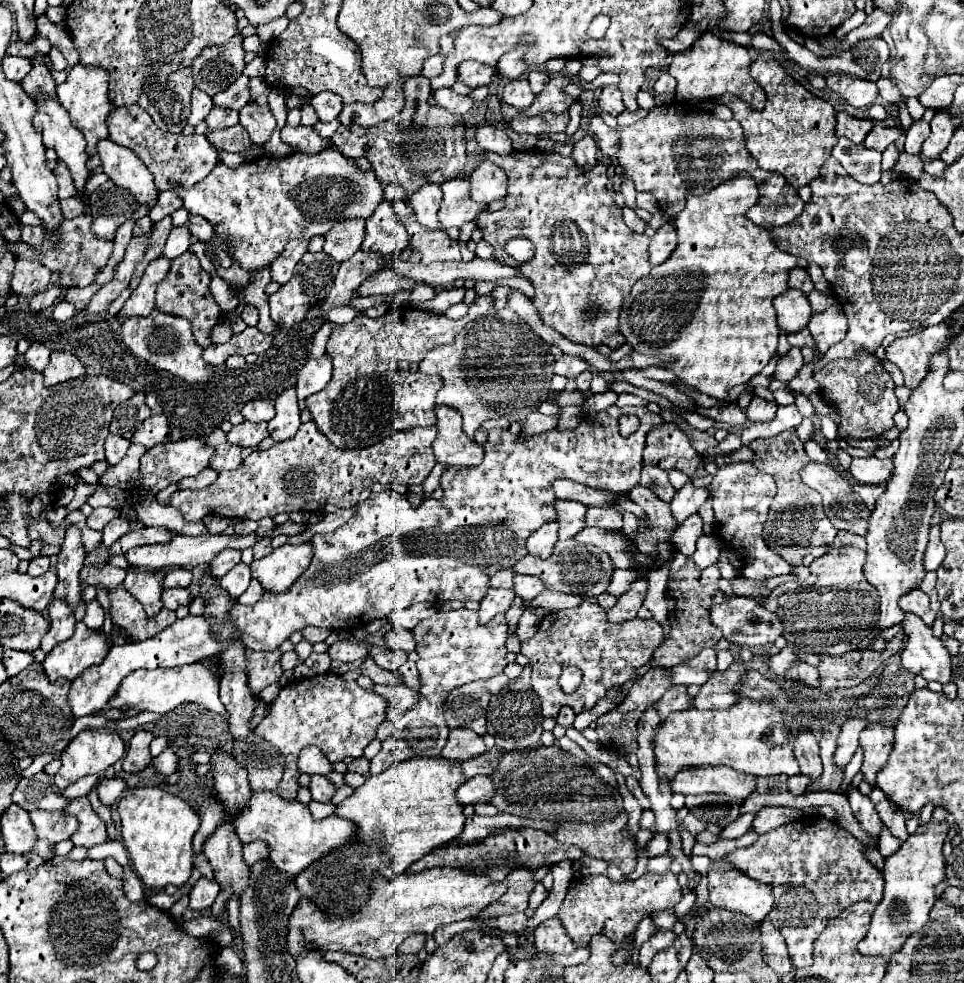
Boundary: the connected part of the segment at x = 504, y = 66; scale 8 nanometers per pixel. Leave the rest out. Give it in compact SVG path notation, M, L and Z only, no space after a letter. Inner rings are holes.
M518 47L518 49L502 55L500 61L498 61L498 65L496 65L496 71L504 79L518 79L526 71L524 47Z

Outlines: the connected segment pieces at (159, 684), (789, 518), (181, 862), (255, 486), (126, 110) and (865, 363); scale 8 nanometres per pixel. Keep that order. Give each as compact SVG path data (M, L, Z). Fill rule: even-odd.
M192 663L192 665L182 665L182 667L170 667L170 669L136 669L124 681L120 683L120 689L112 695L108 701L110 709L126 711L130 707L136 711L152 711L158 715L164 715L178 707L180 703L198 703L221 717L228 720L229 714L224 709L224 705L218 699L218 679L216 675L204 667L202 663Z
M796 429L782 431L776 437L770 439L756 439L750 443L750 449L756 451L754 465L766 473L770 473L778 485L778 494L774 498L774 505L768 514L766 526L776 525L776 543L786 545L800 545L800 547L818 547L818 545L832 545L836 537L836 527L830 523L826 517L822 505L820 505L820 495L810 489L808 485L802 483L800 479L800 469L808 461L808 455L804 453L802 441L796 435Z
M160 787L128 789L118 801L122 839L132 861L132 869L148 889L162 889L168 883L180 887L192 873L192 837L200 827L198 813L182 797Z
M314 421L302 423L298 433L284 441L276 443L268 451L254 449L236 471L224 471L218 475L218 479L200 491L180 489L176 491L168 505L176 507L186 521L200 521L206 515L224 515L228 519L254 519L260 521L262 517L274 517L278 513L290 513L290 511L322 511L332 513L342 507L354 507L358 503L358 495L362 489L374 485L374 483L402 483L402 485L420 485L434 467L434 453L432 453L432 441L436 439L436 427L414 427L400 433L394 433L392 437L380 441L378 445L366 447L366 449L350 449L342 451L336 449L314 425Z
M140 105L114 107L108 115L108 131L114 143L132 149L144 161L148 171L154 175L156 189L170 189L172 183L180 183L184 187L194 185L204 179L216 167L216 163L220 163L218 153L212 149L204 135L160 131L154 125L152 117Z
M862 349L852 359L830 361L814 373L814 381L818 383L820 397L840 415L838 435L842 439L866 439L894 427L892 417L900 409L900 403L894 395L892 375L874 353Z

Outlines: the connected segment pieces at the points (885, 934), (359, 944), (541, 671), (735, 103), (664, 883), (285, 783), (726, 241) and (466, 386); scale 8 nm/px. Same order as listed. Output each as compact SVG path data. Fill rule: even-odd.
M930 821L928 825L918 827L914 835L910 835L900 849L890 855L884 863L884 899L876 905L872 915L870 929L866 937L858 943L858 951L862 955L876 955L890 959L896 951L902 949L904 941L920 931L928 923L930 907L936 901L934 887L944 879L944 855L942 843L946 839L948 825L946 821Z
M434 867L422 873L402 873L388 881L376 875L372 881L372 895L360 913L344 919L326 917L308 899L300 899L288 925L288 951L296 955L304 943L312 941L320 951L348 951L372 959L396 953L402 941L412 933L434 933L440 925L476 917L484 907L494 903L506 891L504 883L488 881L472 871L456 867Z
M584 599L574 609L564 609L564 611L546 615L540 621L536 635L522 643L522 653L530 659L530 665L532 665L532 687L536 691L536 695L540 697L542 715L556 717L562 705L570 705L576 713L590 711L596 705L596 701L604 697L608 687L626 683L636 673L638 667L646 665L652 659L654 649L664 641L662 625L656 623L654 619L650 619L650 621L638 619L638 629L636 629L636 621L634 621L634 635L638 631L638 643L636 643L636 639L632 643L632 639L628 639L632 621L620 623L620 625L608 623L606 611L598 605L596 599ZM650 621L652 621L654 635L646 637L646 633L650 633ZM564 667L578 667L584 673L582 685L572 695L562 693L560 685L558 685L558 677Z
M808 93L806 99L768 95L766 107L762 111L754 111L735 95L724 95L719 100L722 101L719 104L725 104L732 109L735 120L738 121L736 111L742 111L742 117L746 117L742 119L746 147L762 169L784 175L792 189L800 189L818 177L820 167L830 157L830 151L836 145L836 111L828 101L812 93Z
M672 871L664 875L644 873L642 877L634 881L624 881L624 883L612 883L606 875L586 875L586 877L574 879L568 885L566 897L558 911L558 919L562 921L564 929L568 931L568 935L578 947L586 947L590 937L596 933L606 935L616 945L616 951L610 957L610 961L620 967L628 963L632 957L630 947L634 945L632 937L638 923L656 911L672 909L680 901L680 897L682 897L680 885Z
M322 673L308 679L294 681L280 689L278 697L270 703L268 715L256 727L256 735L264 737L284 757L284 777L276 787L276 795L292 801L298 791L298 753L306 745L316 745L330 763L346 757L362 757L364 747L376 739L376 729L386 717L384 697L362 689L356 681L346 681L336 673Z
M742 173L738 177L730 177L728 181L720 183L718 187L710 189L704 195L692 195L692 193L688 193L686 207L674 219L674 227L676 227L676 233L678 233L678 245L672 251L672 257L668 257L668 261L652 267L652 273L648 277L642 277L640 281L636 281L636 285L630 291L630 295L624 299L624 305L622 305L622 311L620 311L620 331L622 331L624 339L626 339L626 343L636 353L646 353L646 355L672 355L676 361L674 363L666 363L664 367L668 371L672 371L680 379L680 385L684 385L688 389L694 389L698 393L708 393L708 395L712 395L716 399L724 399L732 387L742 385L742 383L748 383L756 373L760 373L764 369L764 365L774 355L776 345L778 345L780 329L776 325L776 311L772 307L772 299L788 289L788 285L786 285L788 271L792 267L796 267L796 257L794 255L776 249L776 245L770 239L768 231L764 227L758 227L758 225L754 225L752 221L746 219L746 211L756 201L758 201L758 187L752 181L752 177L746 175L746 173Z
M502 309L470 321L452 345L432 349L420 361L420 373L442 377L436 403L454 407L464 419L464 433L472 437L486 419L508 417L522 423L526 413L536 411L550 393L552 363L554 355L550 353L550 345L542 341L514 311Z

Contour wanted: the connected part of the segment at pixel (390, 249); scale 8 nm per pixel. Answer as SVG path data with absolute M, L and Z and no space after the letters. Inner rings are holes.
M382 201L376 213L366 221L366 237L362 243L364 251L378 251L386 259L398 259L408 245L408 233L396 219L390 201Z

